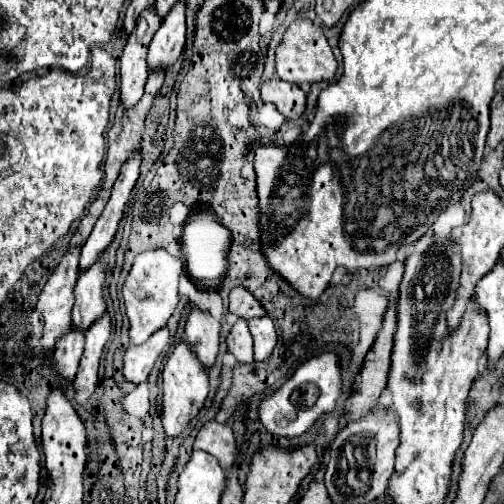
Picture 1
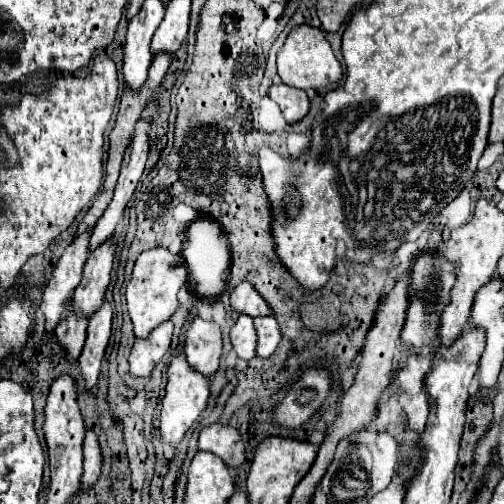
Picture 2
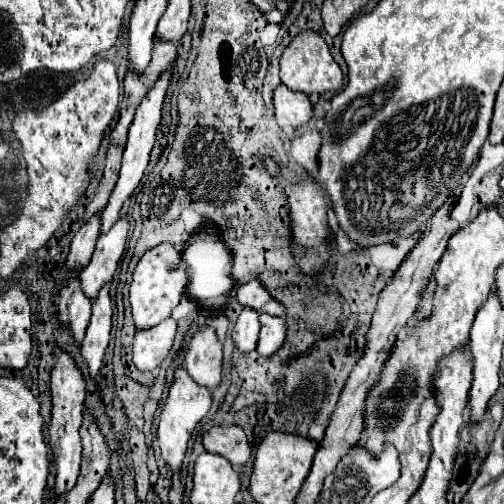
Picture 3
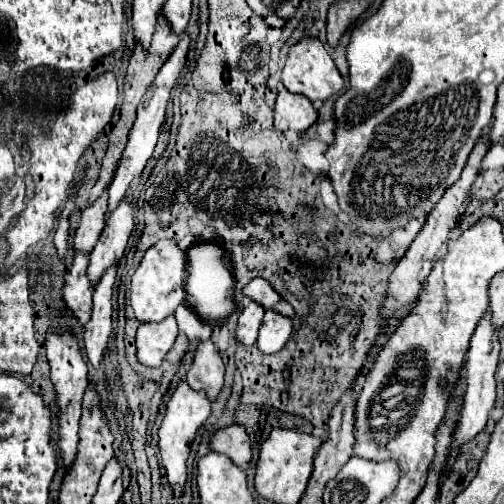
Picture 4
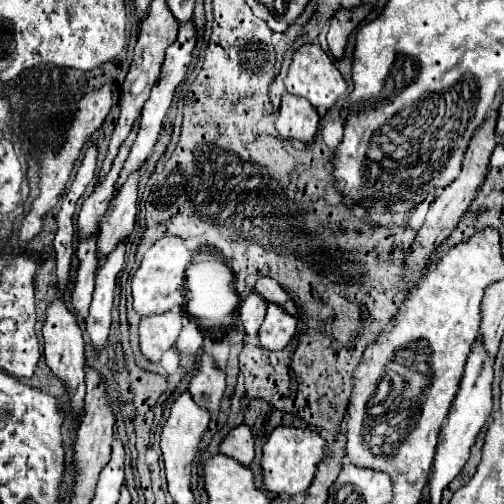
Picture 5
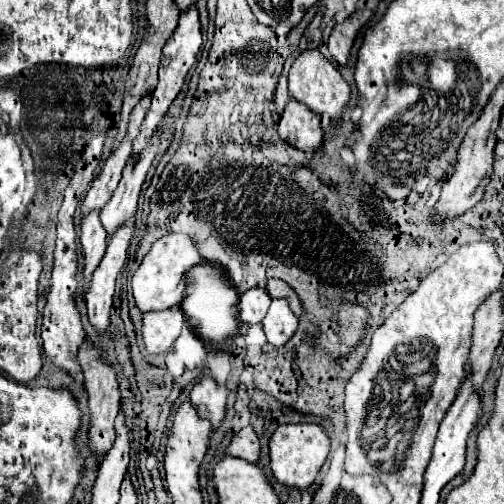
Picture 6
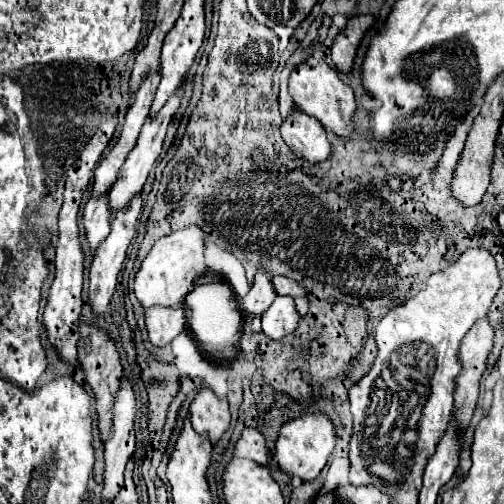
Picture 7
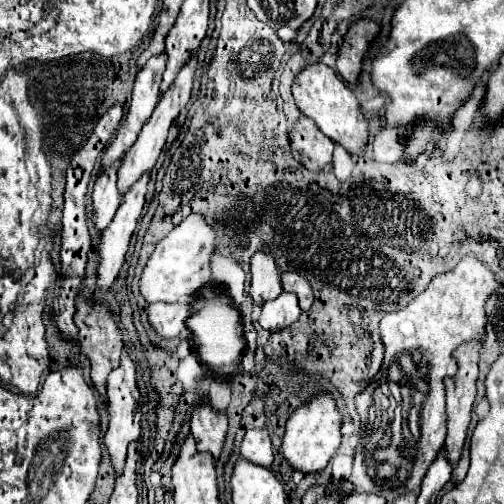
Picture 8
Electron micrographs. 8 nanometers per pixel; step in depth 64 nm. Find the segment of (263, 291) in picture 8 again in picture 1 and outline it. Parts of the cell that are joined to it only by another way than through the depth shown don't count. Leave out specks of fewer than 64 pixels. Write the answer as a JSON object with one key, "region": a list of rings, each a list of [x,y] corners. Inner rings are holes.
{"region":[[[238,320],[230,334],[226,336],[226,344],[228,344],[228,352],[234,354],[234,358],[242,364],[252,362],[252,336],[248,332],[248,322],[246,320]]]}

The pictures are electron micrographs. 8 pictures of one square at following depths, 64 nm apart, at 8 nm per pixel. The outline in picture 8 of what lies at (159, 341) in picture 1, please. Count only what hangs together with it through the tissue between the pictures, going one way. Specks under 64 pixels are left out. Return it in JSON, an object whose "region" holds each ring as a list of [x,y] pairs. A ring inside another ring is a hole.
{"region":[[[156,302],[148,306],[148,320],[156,334],[162,338],[176,338],[186,328],[186,318],[190,316],[190,304],[164,304]]]}

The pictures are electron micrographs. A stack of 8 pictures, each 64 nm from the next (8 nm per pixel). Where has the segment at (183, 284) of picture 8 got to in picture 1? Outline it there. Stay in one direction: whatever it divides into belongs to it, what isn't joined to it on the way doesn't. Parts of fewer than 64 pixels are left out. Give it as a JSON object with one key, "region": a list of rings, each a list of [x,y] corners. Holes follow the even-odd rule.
{"region":[[[150,250],[142,252],[134,258],[132,270],[122,286],[122,298],[126,306],[126,316],[130,320],[130,342],[142,344],[146,342],[156,330],[164,328],[168,318],[172,316],[178,304],[178,280],[182,272],[182,262],[170,256],[166,250]]]}

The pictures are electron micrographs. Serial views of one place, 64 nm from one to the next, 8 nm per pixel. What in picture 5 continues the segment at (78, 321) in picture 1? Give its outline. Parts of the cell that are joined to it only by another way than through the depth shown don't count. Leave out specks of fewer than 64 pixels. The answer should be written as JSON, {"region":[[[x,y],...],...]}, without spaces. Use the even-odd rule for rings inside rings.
{"region":[[[136,172],[136,176],[128,178],[128,184],[124,184],[124,188],[120,188],[120,192],[112,198],[108,212],[104,214],[104,220],[100,224],[100,234],[96,240],[98,268],[134,230],[136,212],[138,212],[136,198],[138,198],[140,174],[142,172]]]}

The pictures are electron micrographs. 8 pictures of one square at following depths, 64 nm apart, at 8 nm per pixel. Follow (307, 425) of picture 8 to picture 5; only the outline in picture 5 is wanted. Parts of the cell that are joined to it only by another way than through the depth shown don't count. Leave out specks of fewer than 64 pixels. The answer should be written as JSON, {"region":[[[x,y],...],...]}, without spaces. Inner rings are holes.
{"region":[[[278,426],[268,436],[268,442],[262,446],[262,488],[270,494],[286,494],[290,498],[302,496],[312,484],[316,464],[324,456],[326,440],[308,428],[288,428]]]}

